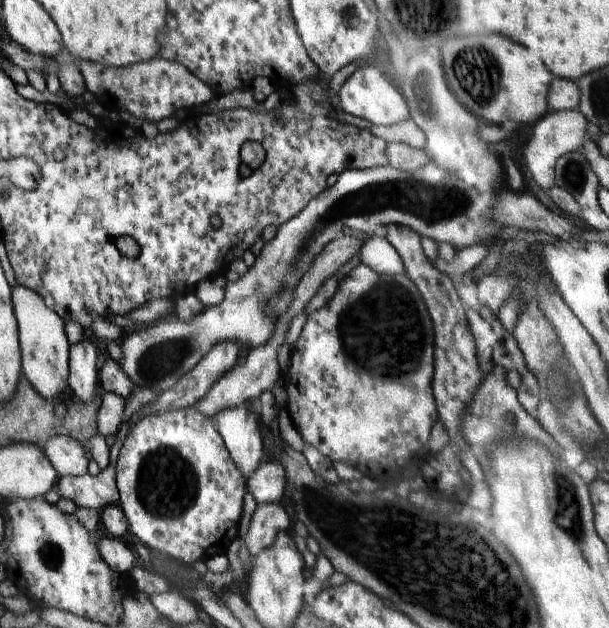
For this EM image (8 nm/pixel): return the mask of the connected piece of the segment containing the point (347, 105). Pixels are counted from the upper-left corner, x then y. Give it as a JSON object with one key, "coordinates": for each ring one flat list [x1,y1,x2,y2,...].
{"coordinates":[[365,65,355,70,340,88,338,98,342,111,348,112,350,116,368,120,373,125,394,126,410,118,404,96,390,84,387,78,384,78,382,70,377,66]]}

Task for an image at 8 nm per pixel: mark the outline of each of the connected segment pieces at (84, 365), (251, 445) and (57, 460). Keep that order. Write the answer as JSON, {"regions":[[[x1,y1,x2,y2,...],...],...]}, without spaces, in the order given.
{"regions":[[[90,340,70,344,68,384,82,404,96,400,98,396,98,366,100,351]],[[250,403,240,404,236,408,224,408,213,419,220,438,238,470,248,480,260,460,264,460,264,442,258,428,259,412,250,410]],[[54,435,42,449,60,477,66,475,77,477,88,473,89,460,84,447,71,436]]]}

